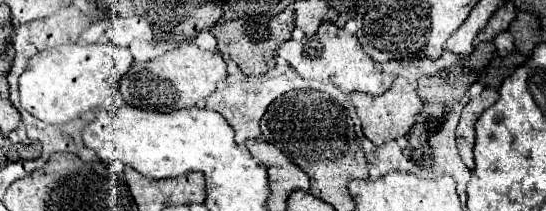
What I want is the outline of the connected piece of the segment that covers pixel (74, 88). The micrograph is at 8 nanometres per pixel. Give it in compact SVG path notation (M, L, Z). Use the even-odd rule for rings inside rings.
M113 43L97 45L61 45L37 53L23 75L19 77L21 107L45 123L63 125L79 115L97 109L119 83L119 79L129 71L133 57L127 47Z

